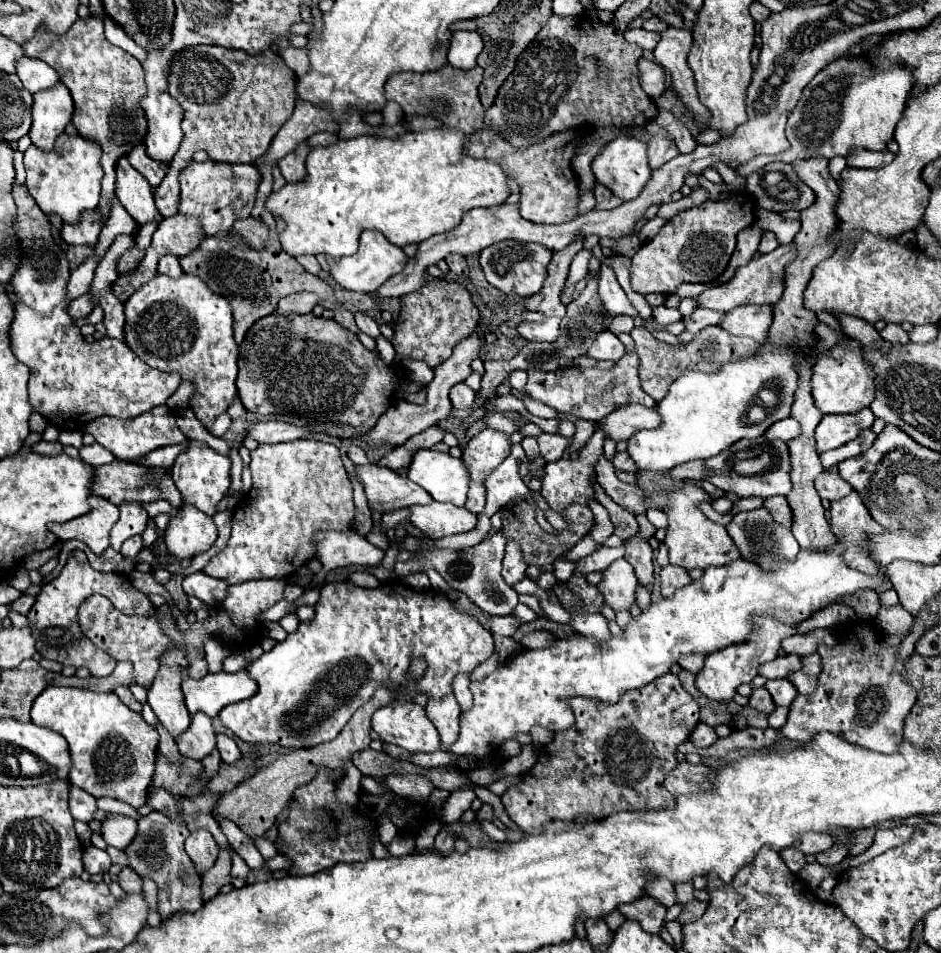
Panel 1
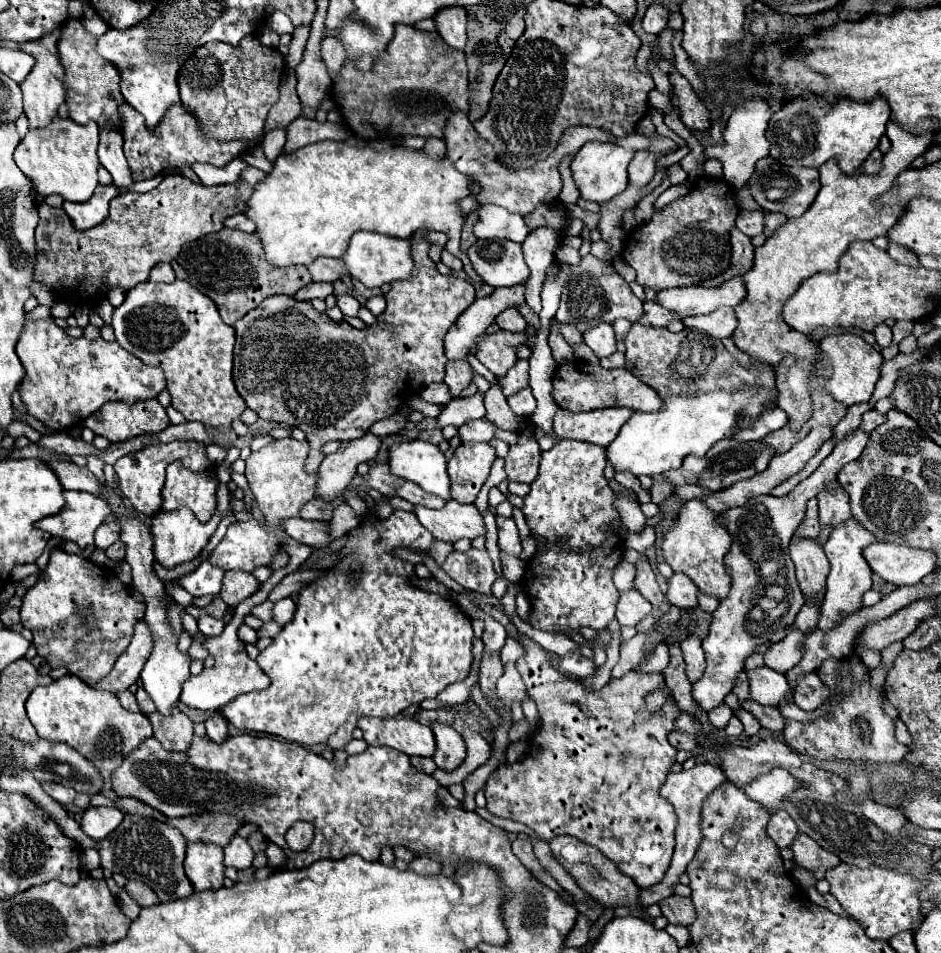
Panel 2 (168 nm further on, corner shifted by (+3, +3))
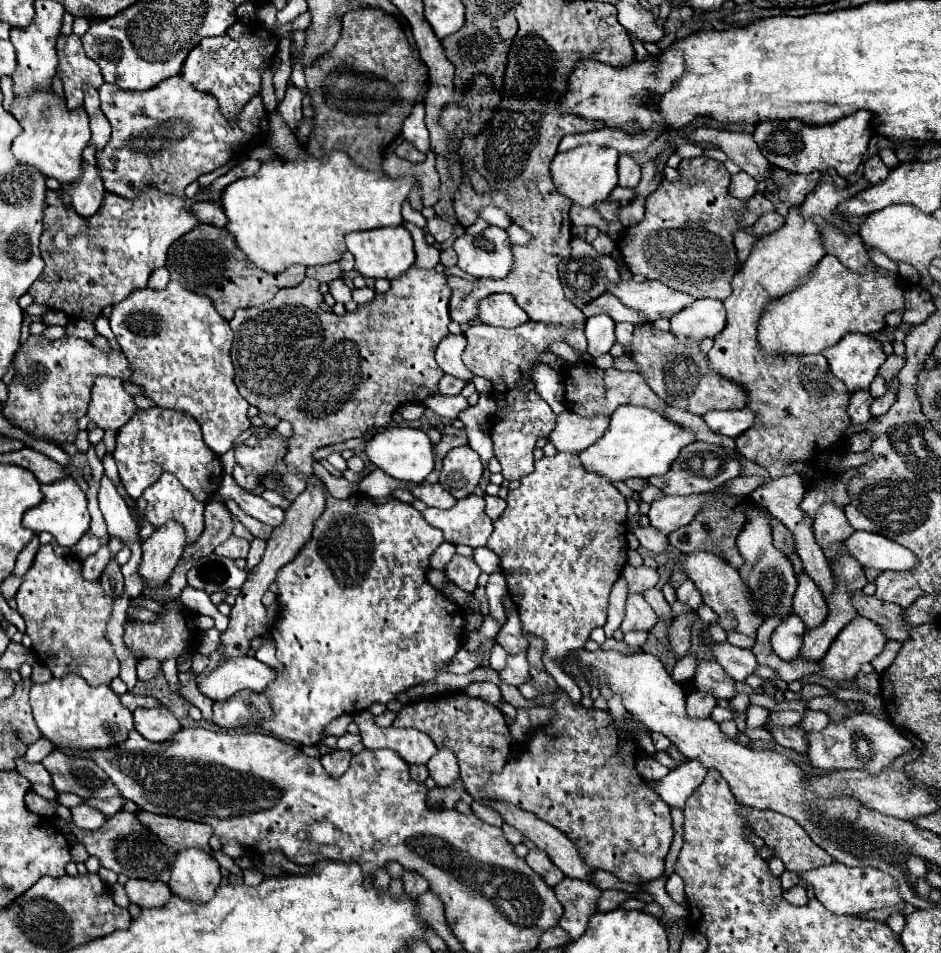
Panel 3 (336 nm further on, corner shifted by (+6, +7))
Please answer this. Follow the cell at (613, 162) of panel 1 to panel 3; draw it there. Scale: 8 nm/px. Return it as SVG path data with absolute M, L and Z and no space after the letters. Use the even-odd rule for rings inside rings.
M580 145L572 151L558 153L550 163L550 173L556 185L556 191L560 195L568 197L576 205L590 207L590 205L596 205L598 201L604 201L610 195L610 191L616 187L618 183L616 163L618 163L616 149L598 147L598 145Z

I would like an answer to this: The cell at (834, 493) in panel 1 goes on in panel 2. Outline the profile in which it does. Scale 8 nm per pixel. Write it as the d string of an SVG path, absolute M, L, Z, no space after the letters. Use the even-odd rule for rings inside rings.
M843 487L825 489L817 495L819 501L819 521L833 527L835 523L843 523L843 519L851 517L849 495Z

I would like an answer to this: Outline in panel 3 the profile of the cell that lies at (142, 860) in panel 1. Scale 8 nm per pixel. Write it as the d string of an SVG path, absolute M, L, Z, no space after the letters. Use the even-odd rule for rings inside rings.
M58 805L54 809L54 813L56 813L56 817L60 817L68 823L68 827L76 835L78 843L82 843L90 855L96 855L100 859L102 867L112 869L116 873L124 873L126 877L140 877L140 879L148 879L148 881L168 883L176 855L172 855L168 851L168 847L164 847L164 843L160 843L156 839L156 835L148 835L148 831L144 831L144 827L140 827L140 823L136 823L134 813L118 811L96 831L84 831L80 827L76 827L70 819L70 809L66 809L62 805Z

